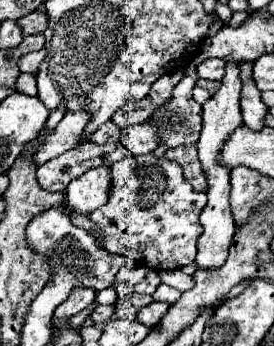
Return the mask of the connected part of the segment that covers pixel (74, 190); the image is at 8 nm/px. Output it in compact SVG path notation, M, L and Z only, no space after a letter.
M94 167L66 187L68 207L82 215L102 207L110 197L110 167Z

